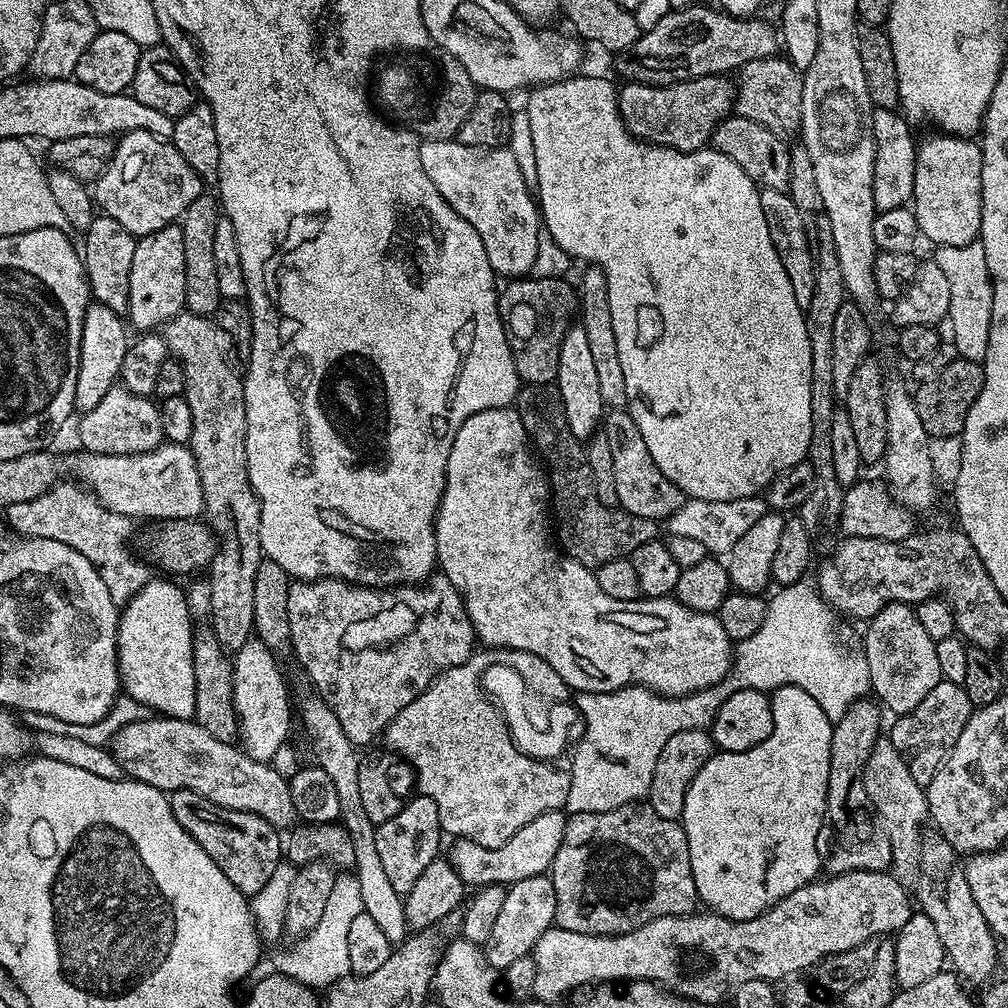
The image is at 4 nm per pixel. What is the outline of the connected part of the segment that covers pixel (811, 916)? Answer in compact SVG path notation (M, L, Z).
M891 871L841 872L817 879L811 884L794 890L782 902L778 902L767 912L753 920L731 920L718 916L711 910L700 910L687 916L663 916L638 926L638 930L621 936L591 936L578 934L559 926L548 928L532 947L531 957L536 964L536 977L531 995L545 1002L560 1000L571 994L584 983L599 986L605 982L631 982L647 980L667 991L683 996L685 1000L696 1000L702 1006L716 1004L719 1000L727 1001L732 991L750 978L787 981L795 977L795 972L803 968L811 969L820 963L823 957L835 952L848 951L866 943L875 941L885 934L895 934L912 916L914 904L908 901L905 885L897 882Z

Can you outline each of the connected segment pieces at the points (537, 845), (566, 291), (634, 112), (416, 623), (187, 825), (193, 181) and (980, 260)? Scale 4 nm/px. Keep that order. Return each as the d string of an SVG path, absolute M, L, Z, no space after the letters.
M563 811L547 812L534 822L522 826L510 842L501 848L478 846L478 842L457 839L450 853L450 859L456 873L464 879L465 885L483 886L485 884L510 885L522 878L543 876L551 869L554 854L558 854L558 846L562 846L562 834L566 834L568 816Z
M532 276L512 278L499 289L500 317L508 344L512 347L512 357L516 373L524 384L551 384L558 374L558 354L564 333L568 331L578 312L578 292L567 284L567 279L559 276Z
M727 75L700 76L696 80L683 80L677 84L638 84L625 83L618 92L620 105L620 117L624 119L624 125L628 127L630 135L646 144L660 144L663 148L673 148L679 152L701 151L711 141L712 131L716 125L729 115L734 108L734 92L728 88Z
M433 574L419 586L393 586L391 588L363 588L360 584L347 584L345 580L296 580L288 591L286 610L290 618L290 638L292 639L292 652L300 659L304 672L308 675L307 683L311 685L317 696L321 696L326 706L334 712L334 718L346 730L346 738L357 746L368 744L372 739L379 737L388 723L395 718L399 712L406 710L414 698L422 695L429 688L440 673L447 668L453 668L459 664L465 664L467 660L477 651L478 641L476 631L468 617L468 611L464 600L460 597L459 590L452 585L442 574Z
M179 788L171 793L170 803L174 818L178 818L178 826L182 826L182 830L186 830L186 834L190 834L190 838L218 862L218 870L222 870L244 896L256 896L282 861L282 836L278 829L261 816L218 806L194 790Z
M134 130L119 137L106 170L99 180L95 181L94 200L103 215L114 218L114 222L126 226L132 236L139 238L154 234L154 230L162 230L162 226L167 224L177 223L183 217L186 206L190 206L194 198L202 195L205 188L205 182L200 180L198 174L190 168L190 164L182 158L171 139L155 136L146 130Z
M974 239L964 246L944 246L935 249L934 259L946 274L950 285L950 310L947 327L952 327L950 342L956 348L956 355L962 359L983 361L988 349L988 327L992 321L992 279L986 266L986 250Z

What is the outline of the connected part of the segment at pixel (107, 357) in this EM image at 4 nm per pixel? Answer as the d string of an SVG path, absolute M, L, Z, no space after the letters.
M95 302L89 303L82 322L82 342L76 362L74 408L75 411L78 410L77 413L83 414L94 410L94 406L98 406L98 402L102 402L102 398L106 398L106 390L117 387L122 362L130 345L127 331L129 332L129 329L126 327L121 313L110 310L108 306Z

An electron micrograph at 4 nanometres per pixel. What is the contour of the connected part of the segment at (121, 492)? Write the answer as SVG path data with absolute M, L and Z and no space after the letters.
M162 442L154 450L129 456L111 456L83 450L77 453L77 456L68 456L64 460L65 470L72 475L69 477L75 478L83 487L91 490L100 504L109 508L111 512L133 518L145 516L148 522L159 522L161 520L194 520L204 511L202 478L198 478L198 466L192 457L191 447Z

